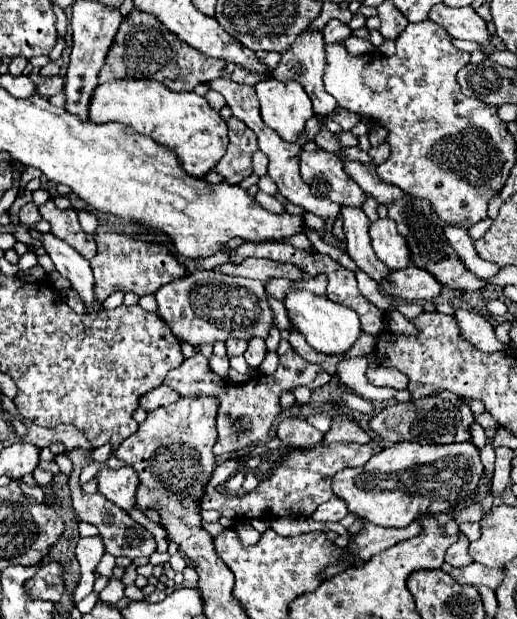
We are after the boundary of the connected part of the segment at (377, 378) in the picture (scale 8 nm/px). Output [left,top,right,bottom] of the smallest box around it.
[367,367,407,389]

